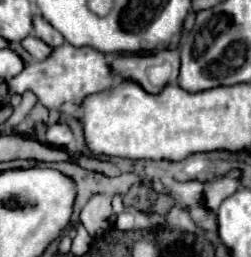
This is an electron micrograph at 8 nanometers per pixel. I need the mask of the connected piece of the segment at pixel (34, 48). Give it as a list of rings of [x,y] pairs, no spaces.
[[[27,37],[25,41],[27,41],[25,49],[29,51],[31,57],[49,57],[53,51],[47,43],[41,43],[41,39],[37,39],[37,37]]]

